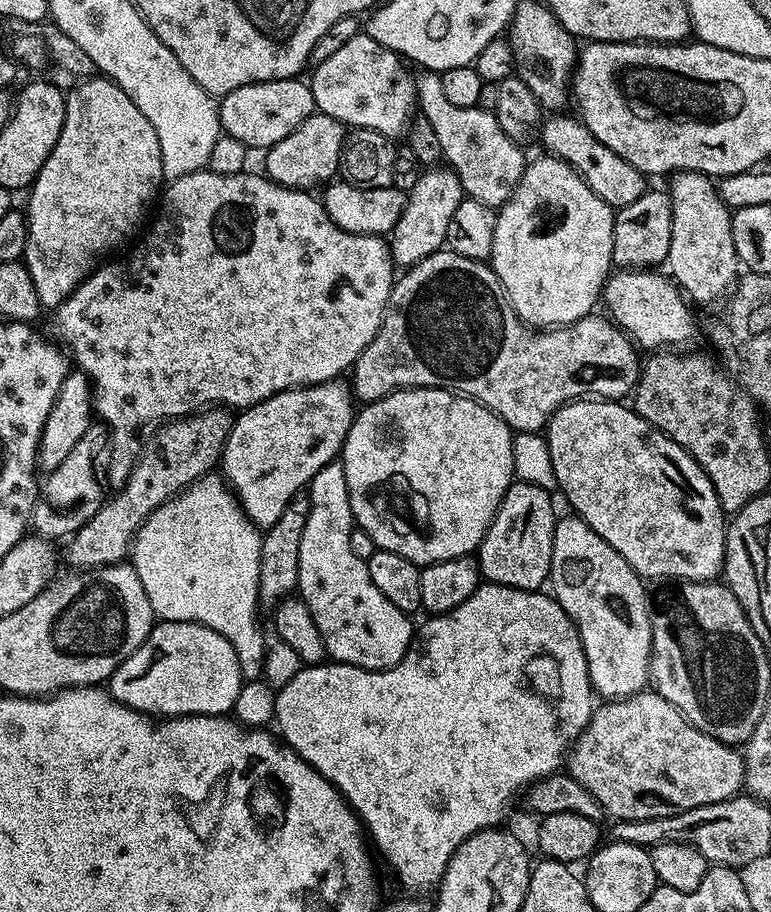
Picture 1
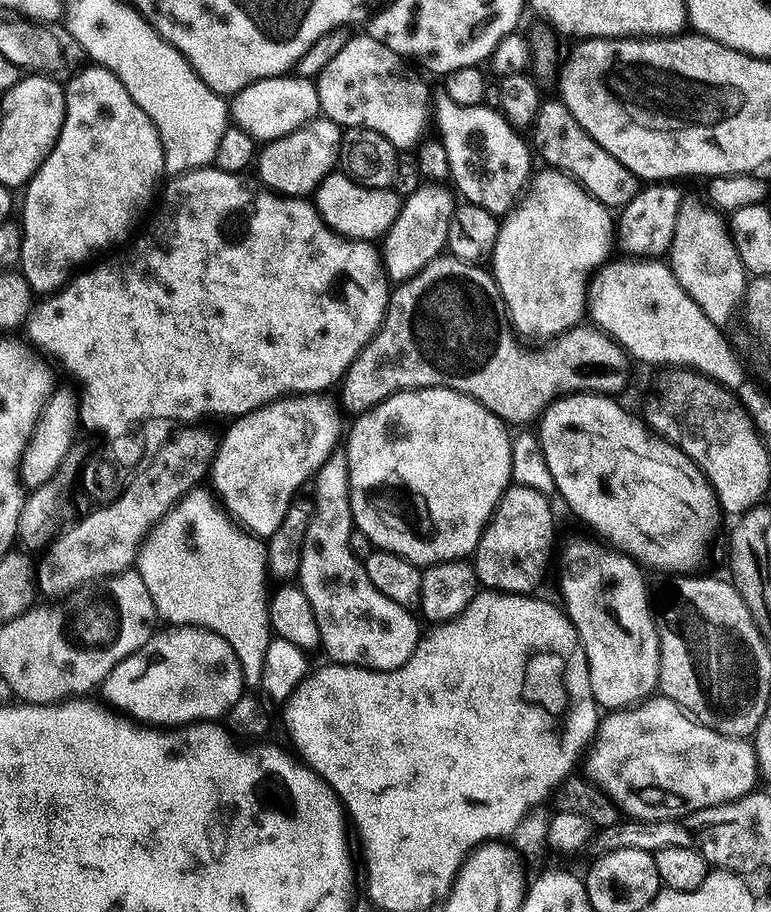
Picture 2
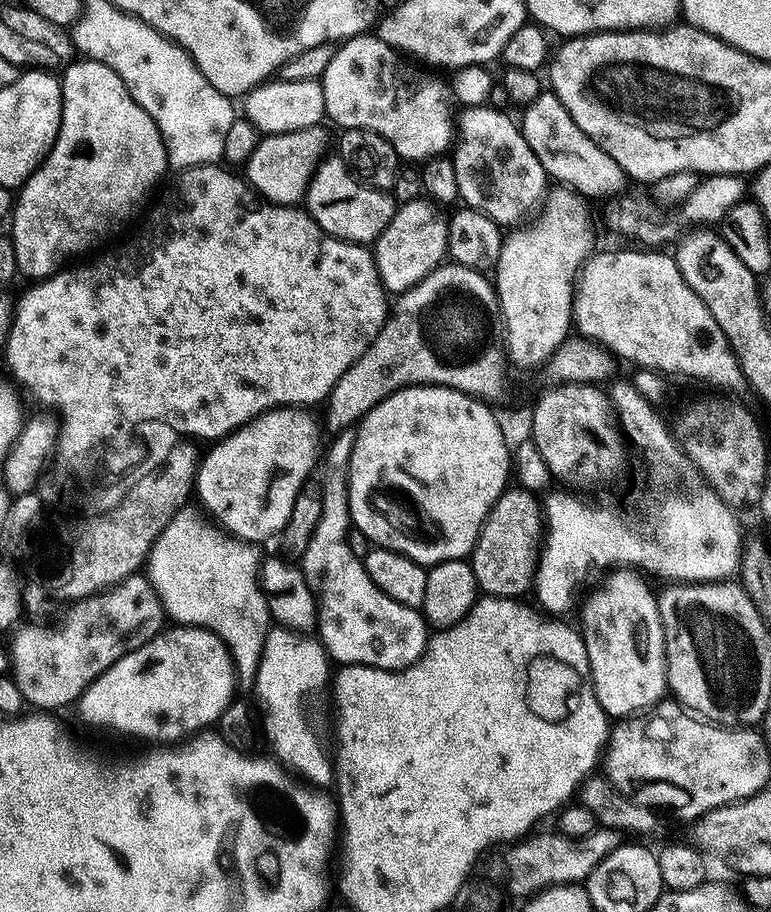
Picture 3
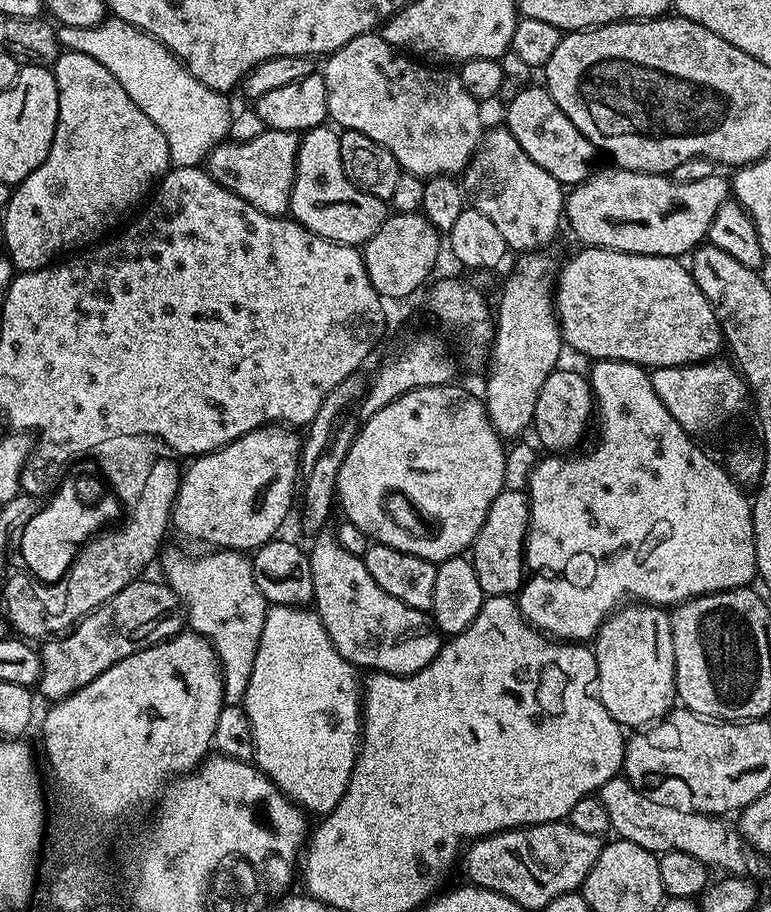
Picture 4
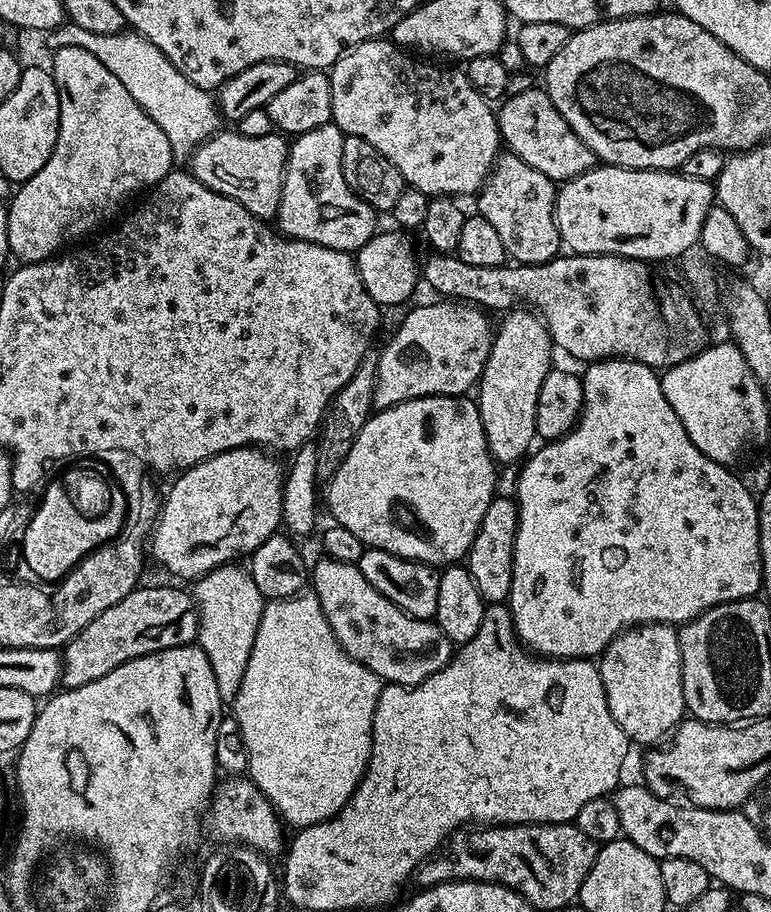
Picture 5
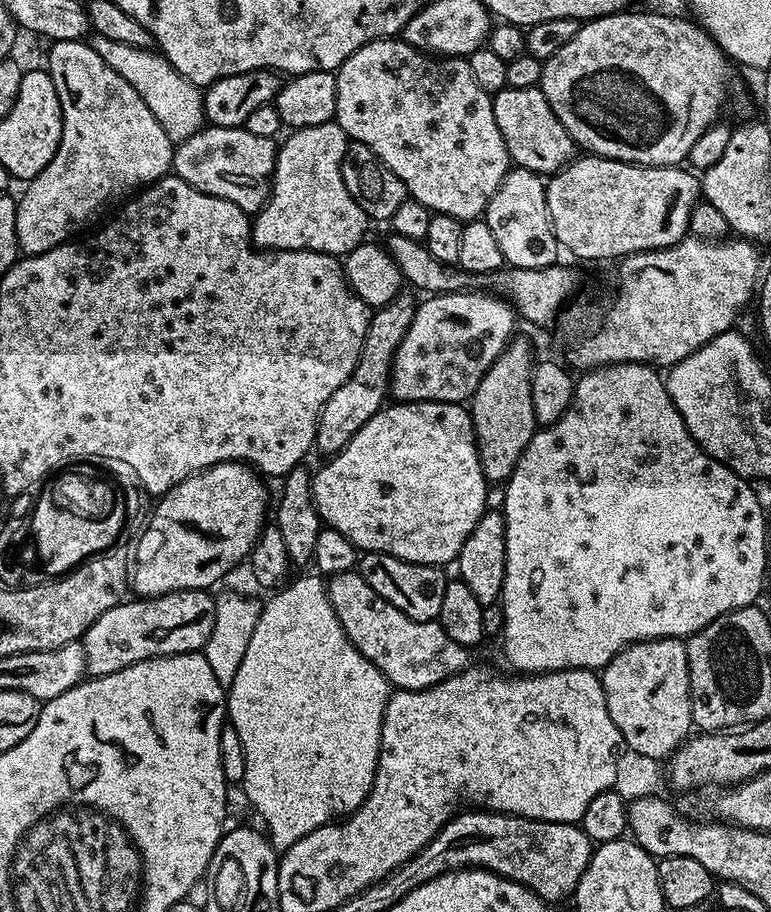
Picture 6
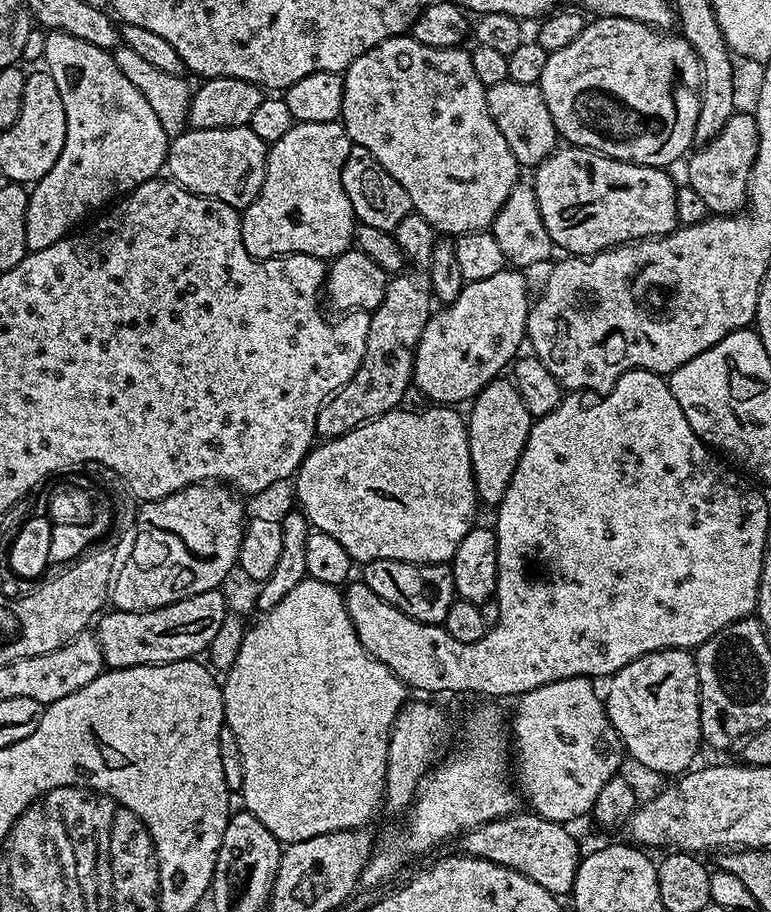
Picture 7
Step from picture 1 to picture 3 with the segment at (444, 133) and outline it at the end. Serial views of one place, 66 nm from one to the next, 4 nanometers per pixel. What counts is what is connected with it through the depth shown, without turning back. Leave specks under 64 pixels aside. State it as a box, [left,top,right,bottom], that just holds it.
[450,106,550,225]

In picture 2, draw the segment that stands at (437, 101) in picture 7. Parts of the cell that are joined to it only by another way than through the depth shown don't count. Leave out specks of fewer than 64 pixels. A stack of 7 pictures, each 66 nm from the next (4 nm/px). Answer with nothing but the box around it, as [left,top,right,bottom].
[314,34,430,150]

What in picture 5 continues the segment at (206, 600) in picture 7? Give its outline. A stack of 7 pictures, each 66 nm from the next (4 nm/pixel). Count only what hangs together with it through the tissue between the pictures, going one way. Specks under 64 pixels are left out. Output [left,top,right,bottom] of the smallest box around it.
[62,586,200,689]

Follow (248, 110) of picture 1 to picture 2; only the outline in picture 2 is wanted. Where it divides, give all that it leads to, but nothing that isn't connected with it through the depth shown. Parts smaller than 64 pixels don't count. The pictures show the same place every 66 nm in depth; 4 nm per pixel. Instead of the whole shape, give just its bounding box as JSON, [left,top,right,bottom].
[230,74,321,142]

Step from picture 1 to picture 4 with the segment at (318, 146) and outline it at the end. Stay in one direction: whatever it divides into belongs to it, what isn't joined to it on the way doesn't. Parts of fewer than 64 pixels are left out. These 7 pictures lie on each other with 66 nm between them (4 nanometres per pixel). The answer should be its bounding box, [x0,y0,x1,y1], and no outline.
[206,128,300,217]

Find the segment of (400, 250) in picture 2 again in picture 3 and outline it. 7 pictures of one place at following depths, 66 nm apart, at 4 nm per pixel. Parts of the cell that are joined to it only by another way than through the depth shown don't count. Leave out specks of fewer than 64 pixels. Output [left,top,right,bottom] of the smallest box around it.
[374,198,448,294]

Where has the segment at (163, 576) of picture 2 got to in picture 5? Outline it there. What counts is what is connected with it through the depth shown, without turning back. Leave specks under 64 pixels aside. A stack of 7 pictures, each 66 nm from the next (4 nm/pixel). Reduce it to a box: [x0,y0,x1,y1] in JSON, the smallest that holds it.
[194,563,266,705]

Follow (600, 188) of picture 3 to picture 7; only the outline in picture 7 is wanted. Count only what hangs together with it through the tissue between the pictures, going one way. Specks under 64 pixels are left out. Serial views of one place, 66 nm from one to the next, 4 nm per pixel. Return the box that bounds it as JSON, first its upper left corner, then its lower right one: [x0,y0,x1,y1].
[486,79,558,166]

